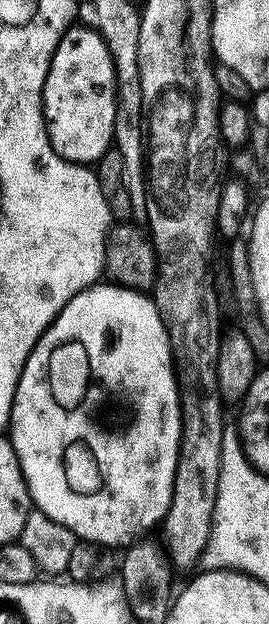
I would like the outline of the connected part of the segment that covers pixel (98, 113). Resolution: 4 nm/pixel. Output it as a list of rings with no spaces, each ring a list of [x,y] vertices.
[[[93,26],[71,28],[55,50],[41,91],[41,111],[45,114],[45,133],[51,146],[64,160],[92,165],[110,151],[116,109],[113,59],[104,38]]]

